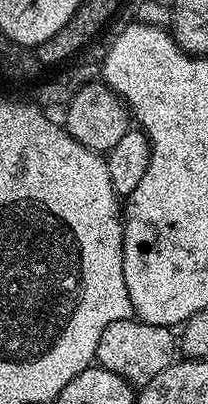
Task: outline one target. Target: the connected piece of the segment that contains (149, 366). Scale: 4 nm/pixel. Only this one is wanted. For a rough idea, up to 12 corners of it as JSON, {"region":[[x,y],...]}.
{"region":[[109,323],[95,361],[142,387],[176,360],[166,325]]}

